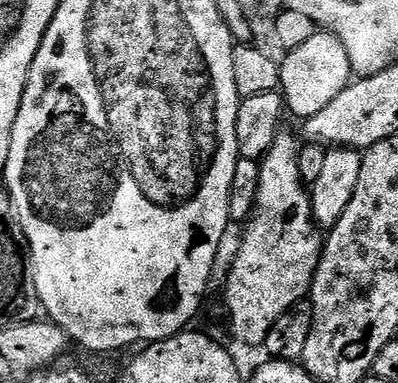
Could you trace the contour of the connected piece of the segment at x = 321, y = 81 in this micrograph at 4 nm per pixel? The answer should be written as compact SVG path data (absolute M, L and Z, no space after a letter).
M318 30L314 38L310 38L302 46L290 50L285 54L285 61L280 65L279 91L284 97L284 106L289 113L293 112L300 122L308 120L318 110L330 106L342 90L353 79L354 73L350 62L346 58L346 48L334 34Z

